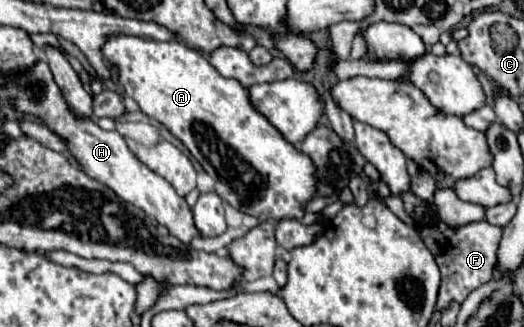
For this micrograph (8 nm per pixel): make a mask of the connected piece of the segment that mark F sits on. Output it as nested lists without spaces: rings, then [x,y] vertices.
[[[402,194],[402,202],[406,208],[406,214],[418,224],[420,238],[424,240],[428,250],[434,254],[436,264],[442,272],[442,284],[440,284],[440,294],[438,294],[438,304],[436,304],[438,310],[444,310],[452,300],[464,302],[472,290],[492,280],[496,272],[496,252],[498,252],[498,244],[502,238],[500,226],[480,220],[480,222],[470,222],[458,228],[452,228],[444,224],[442,220],[428,216],[430,204],[418,198],[416,194]]]

